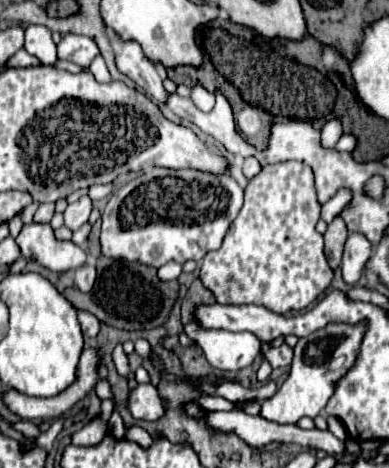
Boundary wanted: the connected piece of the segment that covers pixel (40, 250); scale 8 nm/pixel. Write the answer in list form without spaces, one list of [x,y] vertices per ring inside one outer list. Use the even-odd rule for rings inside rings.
[[[24,224],[16,236],[16,244],[24,258],[34,258],[52,272],[68,272],[86,262],[86,252],[72,242],[56,240],[50,224]]]

